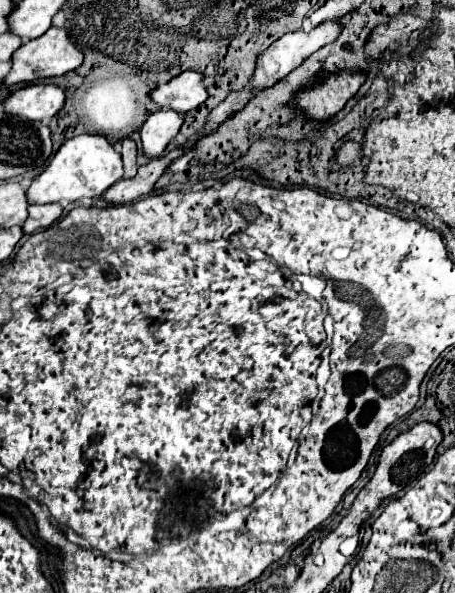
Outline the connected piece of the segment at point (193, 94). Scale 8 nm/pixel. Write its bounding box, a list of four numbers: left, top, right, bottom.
[151,71,207,113]

